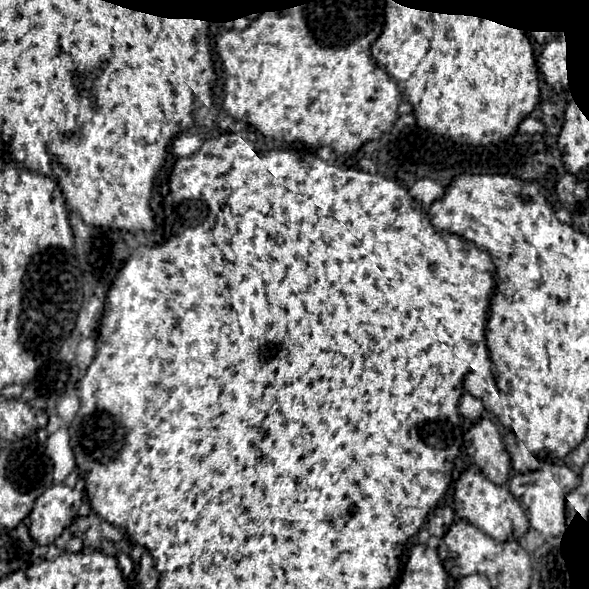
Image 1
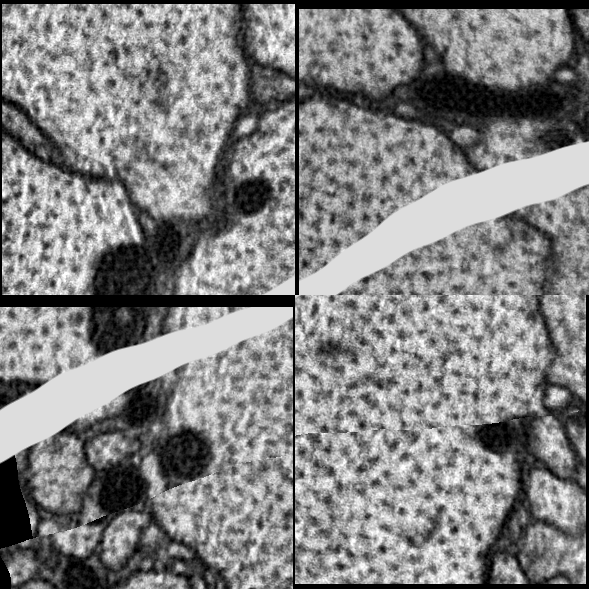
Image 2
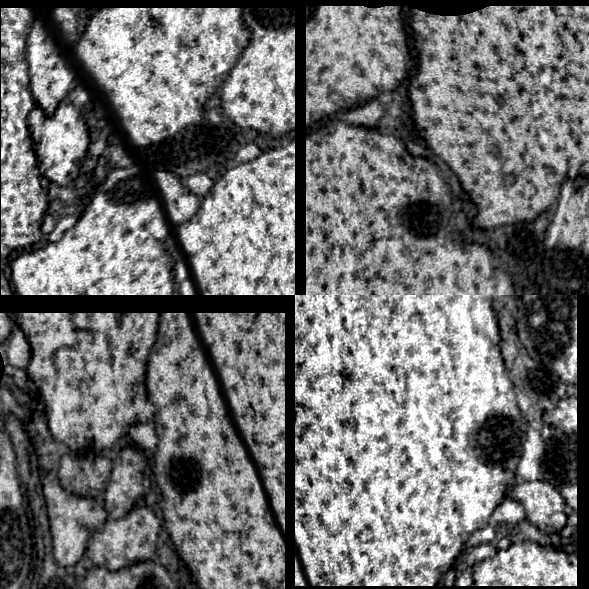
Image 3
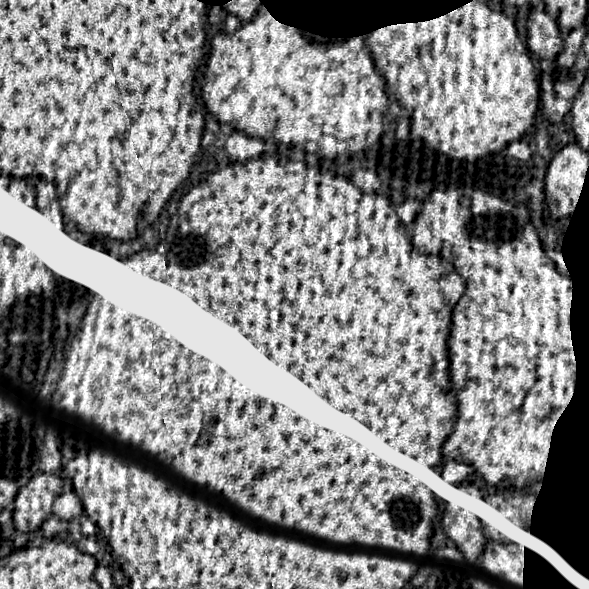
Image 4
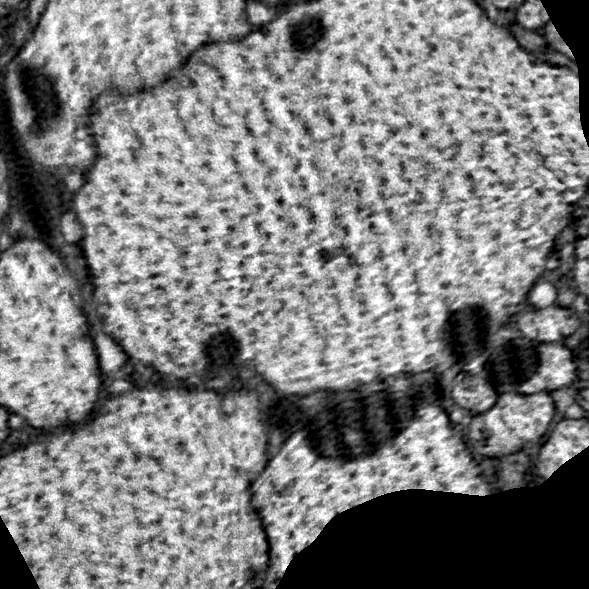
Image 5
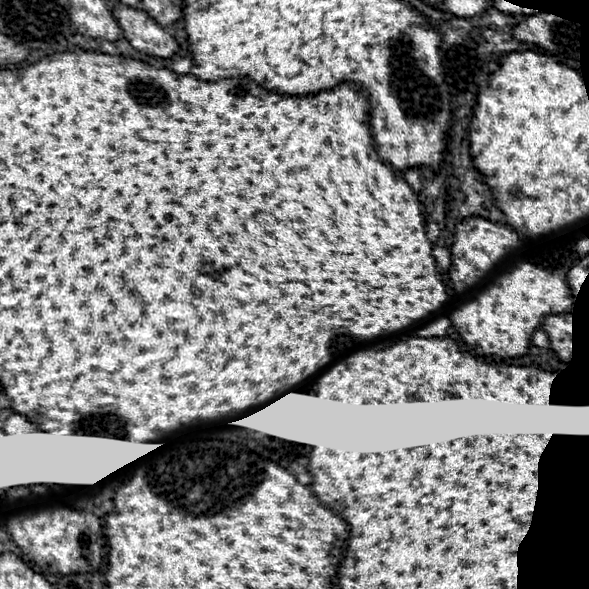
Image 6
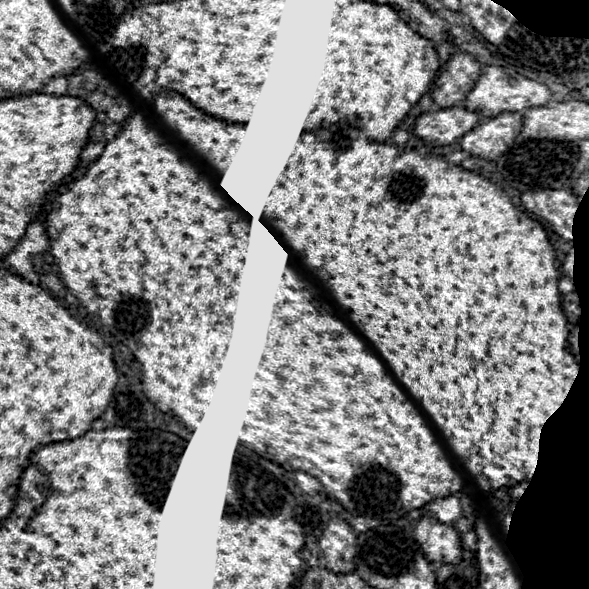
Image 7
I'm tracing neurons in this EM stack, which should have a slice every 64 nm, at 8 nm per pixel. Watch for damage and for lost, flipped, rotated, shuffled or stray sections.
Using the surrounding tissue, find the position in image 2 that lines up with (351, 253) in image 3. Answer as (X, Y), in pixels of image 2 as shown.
(322, 222)

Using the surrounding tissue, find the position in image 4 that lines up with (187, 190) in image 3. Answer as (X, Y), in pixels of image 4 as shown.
(423, 219)

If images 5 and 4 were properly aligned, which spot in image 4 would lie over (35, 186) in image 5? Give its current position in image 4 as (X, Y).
(418, 172)

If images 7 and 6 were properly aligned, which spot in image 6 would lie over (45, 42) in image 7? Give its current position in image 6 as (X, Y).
(523, 174)

